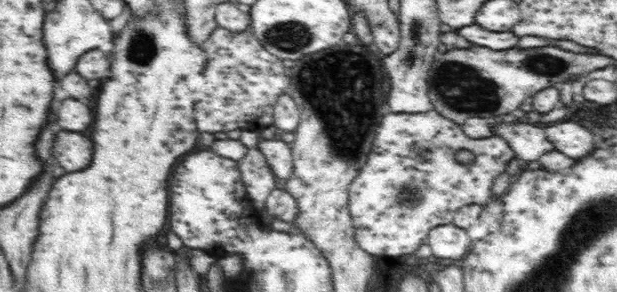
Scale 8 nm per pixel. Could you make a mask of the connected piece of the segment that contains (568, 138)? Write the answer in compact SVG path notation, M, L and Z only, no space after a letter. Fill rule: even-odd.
M565 121L565 123L555 123L555 125L545 125L549 141L555 145L557 151L569 155L571 159L581 159L593 153L593 135L587 127Z

